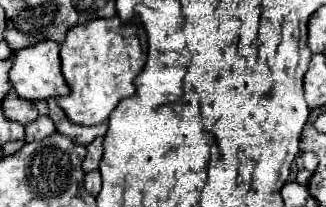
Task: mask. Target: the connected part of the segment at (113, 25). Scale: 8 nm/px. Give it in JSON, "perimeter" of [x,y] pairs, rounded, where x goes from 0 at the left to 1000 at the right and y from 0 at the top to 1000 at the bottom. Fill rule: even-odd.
{"perimeter":[[[344,82],[288,92],[221,130],[184,227],[190,362],[215,411],[215,459],[178,478],[178,507],[227,594],[301,604],[331,575],[331,556],[374,478],[417,440],[411,382],[448,304],[454,208],[448,150],[423,82],[411,82],[399,111]]]}

